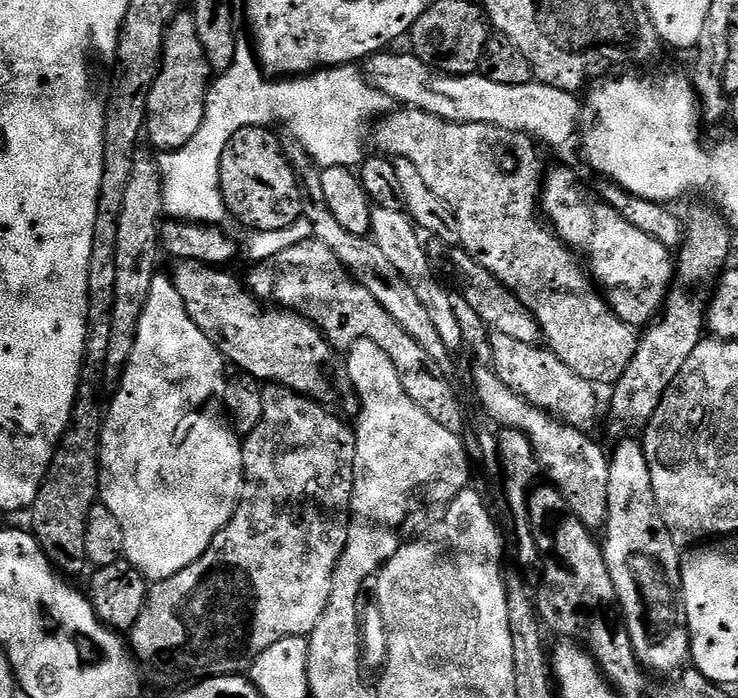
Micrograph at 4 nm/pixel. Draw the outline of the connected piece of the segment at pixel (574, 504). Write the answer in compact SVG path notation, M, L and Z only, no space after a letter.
M476 366L472 372L472 384L476 387L476 396L485 412L497 423L500 428L522 430L526 438L536 451L543 473L549 476L551 487L557 488L566 498L570 510L588 528L603 529L608 523L608 491L610 490L610 456L600 444L592 444L587 431L575 428L562 422L557 416L551 416L546 410L526 402L490 366Z

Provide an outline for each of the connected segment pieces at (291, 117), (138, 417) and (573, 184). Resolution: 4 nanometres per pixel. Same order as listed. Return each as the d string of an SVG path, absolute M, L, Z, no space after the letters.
M241 38L238 42L238 50L234 62L230 66L230 70L219 73L211 81L208 97L206 98L206 114L202 118L202 126L198 130L198 134L194 134L194 138L190 138L190 142L186 142L186 146L175 148L173 152L164 152L159 157L158 163L160 166L160 177L164 180L164 206L169 217L177 220L186 220L189 222L199 222L201 224L215 224L217 226L223 225L229 219L228 207L224 204L222 198L222 190L220 189L220 163L222 162L222 154L226 150L226 146L230 142L230 138L234 138L234 134L238 134L238 130L243 128L255 128L257 126L272 126L275 125L275 120L280 124L292 124L292 132L295 143L301 144L306 150L309 157L316 164L316 167L323 170L325 168L333 168L334 166L342 166L343 168L355 169L364 163L366 159L366 152L364 152L364 127L375 121L377 118L393 111L394 100L387 92L376 87L371 83L363 71L359 72L359 67L356 64L341 64L339 68L322 68L314 72L309 72L302 76L293 76L291 78L269 78L264 69L260 67L260 61L254 55L254 48L247 39Z
M158 274L150 286L150 294L146 298L146 310L142 310L142 318L136 323L136 337L134 350L130 350L128 363L124 365L124 372L115 385L116 393L112 396L112 405L107 405L104 412L104 426L100 430L100 494L99 503L106 506L106 510L117 516L122 526L122 534L126 537L124 543L124 559L129 560L149 582L165 580L178 570L186 570L190 562L202 558L202 554L214 542L214 538L230 522L236 512L236 504L240 500L240 493L244 486L244 449L242 440L234 431L231 423L225 419L224 391L228 385L226 379L226 361L224 355L194 326L190 314L186 314L186 302L182 302L182 294L174 286L171 275Z
M556 168L549 176L547 173L543 177L542 212L552 231L560 237L563 244L567 244L586 261L587 271L602 289L602 295L614 310L614 314L618 314L618 318L622 318L622 322L626 322L629 328L643 329L659 317L664 299L668 297L674 275L673 253L666 246L662 246L658 238L642 234L642 230L630 226L630 222L626 222L626 218L619 216L609 204L601 202L595 195L592 196L584 193L583 186L576 181L575 174L568 168Z

